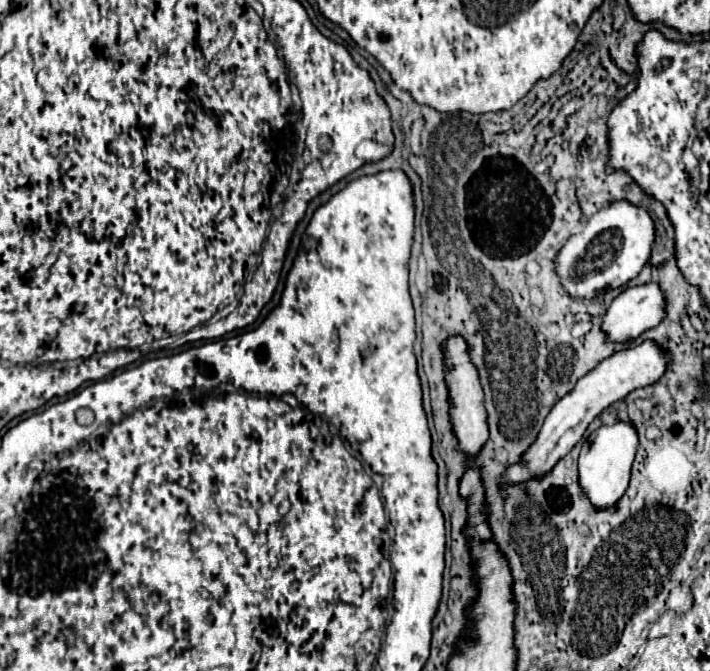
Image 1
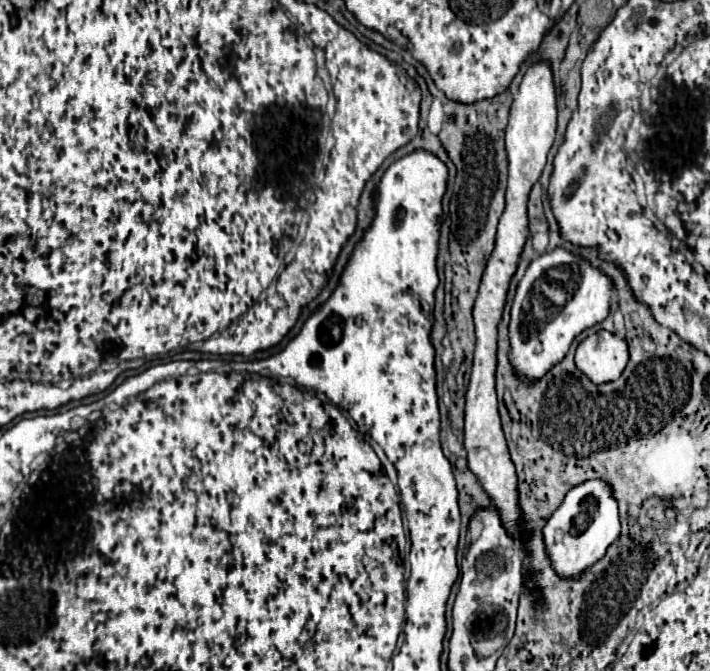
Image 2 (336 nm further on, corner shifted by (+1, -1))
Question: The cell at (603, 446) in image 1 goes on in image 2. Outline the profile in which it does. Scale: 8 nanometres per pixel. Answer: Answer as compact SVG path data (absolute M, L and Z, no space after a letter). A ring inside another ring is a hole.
M592 479L570 489L564 503L552 513L552 517L542 527L550 567L562 579L580 579L588 567L592 567L604 557L606 549L618 539L618 535L618 503L612 497L610 485L606 485L600 479Z

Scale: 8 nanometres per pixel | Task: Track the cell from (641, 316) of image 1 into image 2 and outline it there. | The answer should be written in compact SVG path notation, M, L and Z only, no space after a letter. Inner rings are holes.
M608 331L588 335L576 349L576 367L596 385L616 381L628 363L626 341Z

